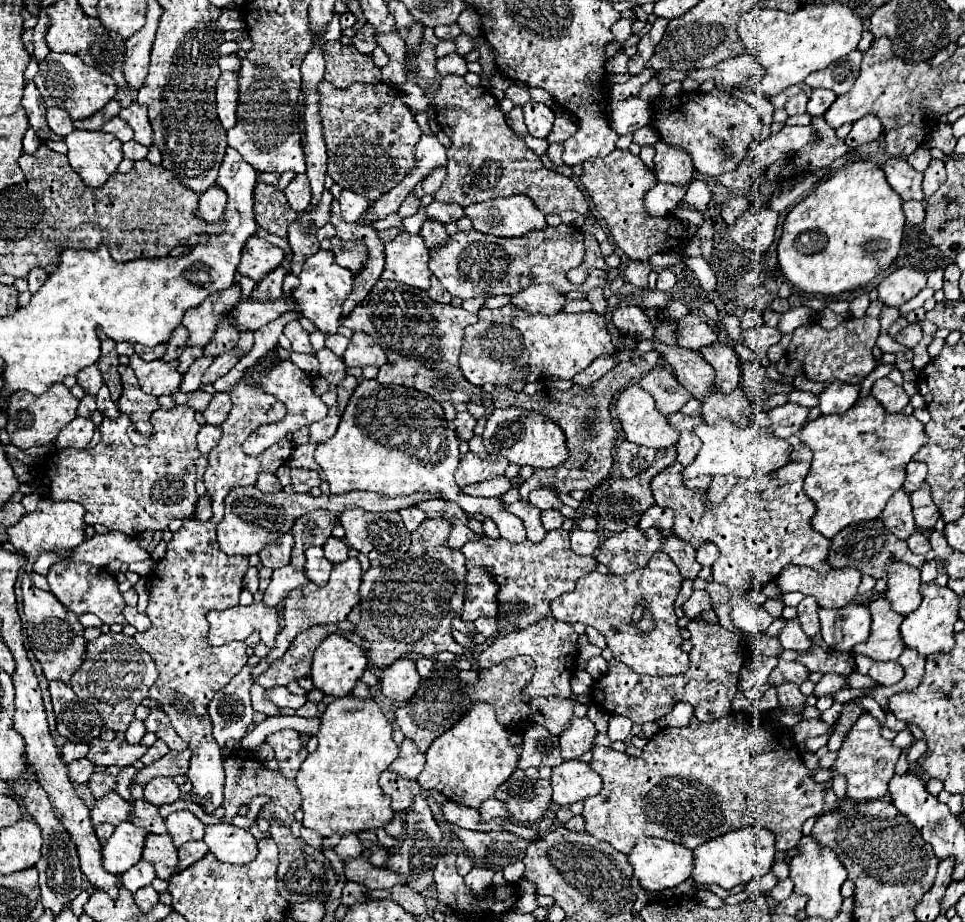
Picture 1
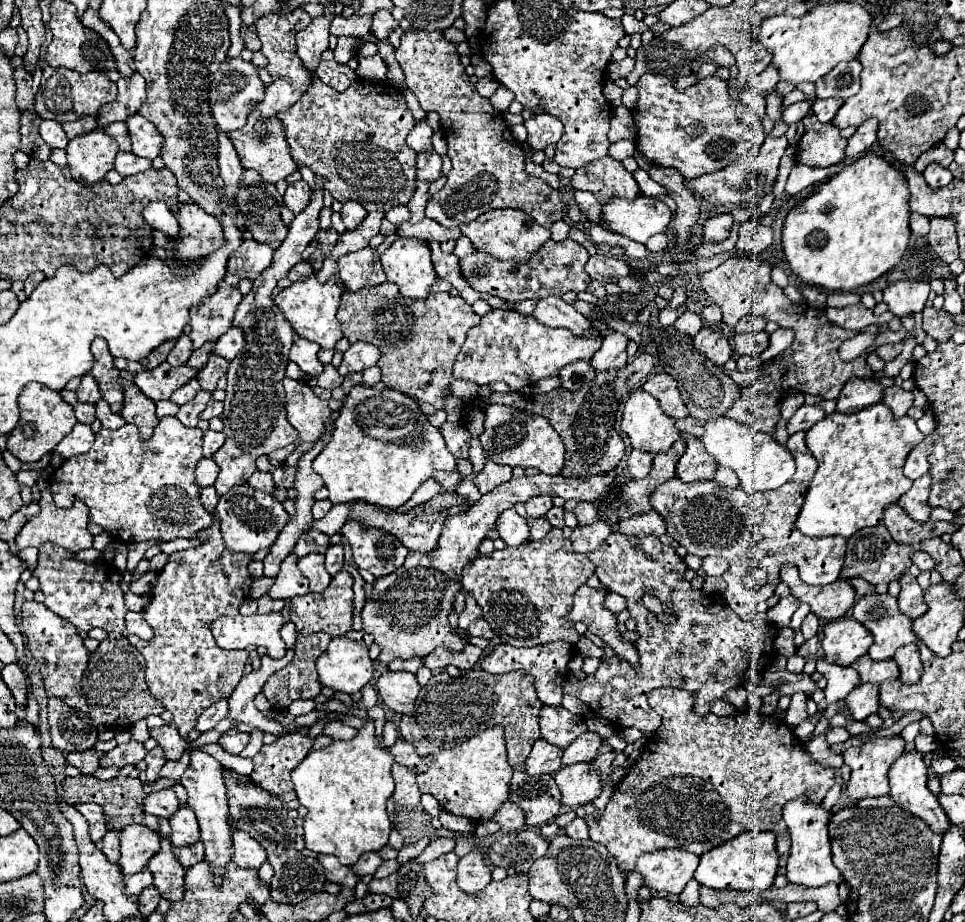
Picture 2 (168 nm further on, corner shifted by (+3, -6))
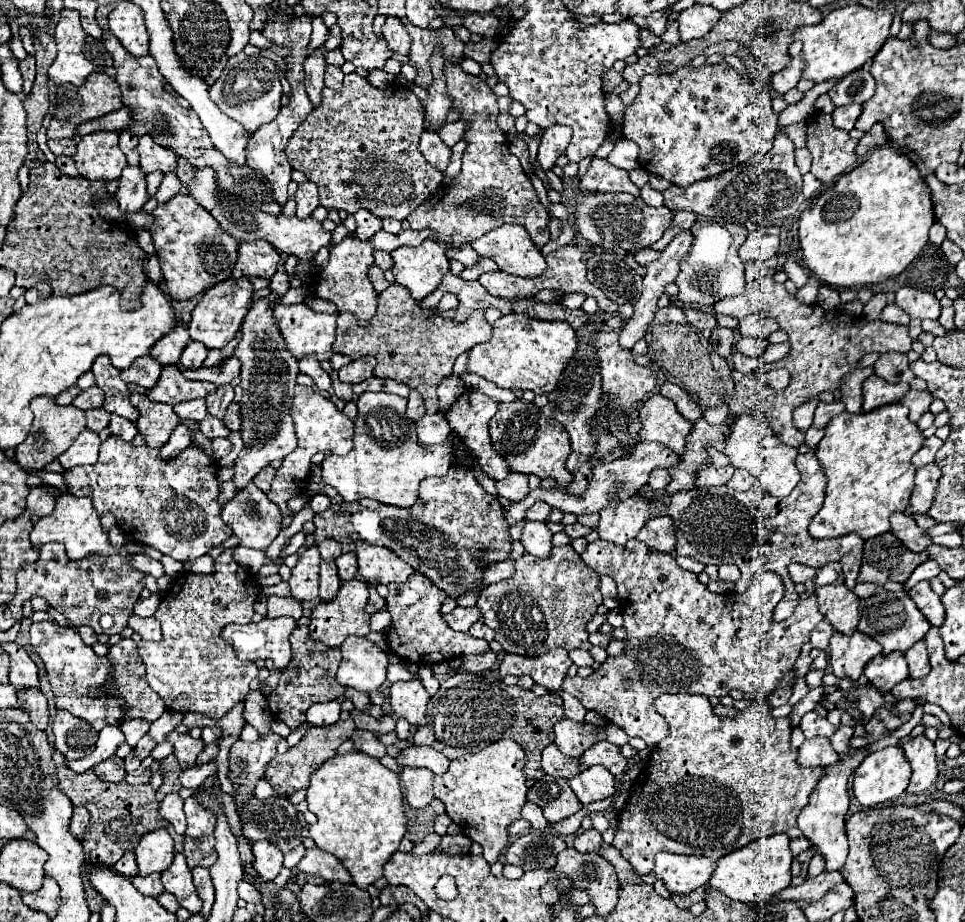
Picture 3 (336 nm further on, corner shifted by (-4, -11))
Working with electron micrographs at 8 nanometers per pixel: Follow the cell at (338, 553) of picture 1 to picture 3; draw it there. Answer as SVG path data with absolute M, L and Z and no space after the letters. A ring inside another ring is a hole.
M344 553L344 555L340 555L340 559L336 561L336 565L338 565L338 575L340 575L342 581L350 581L350 579L356 577L356 569L358 569L358 565L356 565L356 553Z

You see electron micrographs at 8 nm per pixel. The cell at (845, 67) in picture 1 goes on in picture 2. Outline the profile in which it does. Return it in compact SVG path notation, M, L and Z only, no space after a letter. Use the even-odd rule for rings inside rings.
M851 60L851 62L841 62L819 78L815 82L815 94L817 98L843 98L847 100L849 96L859 92L859 74L861 74L861 62Z

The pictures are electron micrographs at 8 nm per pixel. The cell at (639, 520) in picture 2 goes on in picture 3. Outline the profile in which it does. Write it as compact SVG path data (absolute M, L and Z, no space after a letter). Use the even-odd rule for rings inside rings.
M656 517L646 523L646 527L638 533L638 539L646 543L650 549L660 553L672 553L676 549L676 535L672 517Z

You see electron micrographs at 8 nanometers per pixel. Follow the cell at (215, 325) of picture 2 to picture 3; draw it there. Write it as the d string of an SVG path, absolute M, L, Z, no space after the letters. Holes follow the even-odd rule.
M246 277L228 279L210 287L196 305L196 309L192 311L190 337L194 341L204 343L208 349L222 349L230 339L236 337L250 305L252 305L252 283Z

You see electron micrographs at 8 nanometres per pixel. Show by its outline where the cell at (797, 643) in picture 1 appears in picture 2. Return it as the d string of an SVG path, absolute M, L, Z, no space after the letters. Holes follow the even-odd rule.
M817 658L815 664L817 664L817 672L821 672L827 678L827 686L823 690L827 706L833 704L833 702L843 700L859 684L859 676L849 666L829 664L823 658Z

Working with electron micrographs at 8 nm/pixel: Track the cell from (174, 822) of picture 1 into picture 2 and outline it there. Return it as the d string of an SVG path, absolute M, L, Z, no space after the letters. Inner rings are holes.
M181 806L173 816L171 816L171 836L169 836L173 846L189 846L199 842L199 826L197 818L191 812L189 806Z

